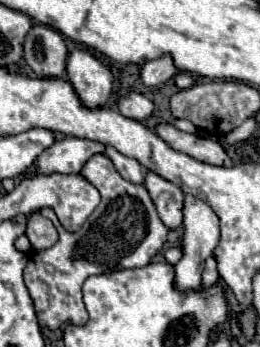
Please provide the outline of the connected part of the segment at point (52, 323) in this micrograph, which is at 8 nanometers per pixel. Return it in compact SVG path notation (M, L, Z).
M93 155L81 169L81 175L99 189L101 203L77 233L65 231L55 213L51 209L43 209L41 215L53 221L55 229L59 231L59 239L53 247L33 253L23 271L39 323L49 329L57 329L65 321L71 321L73 325L85 325L89 321L81 299L81 287L85 279L89 275L111 273L127 267L143 267L151 263L151 259L163 249L169 235L169 227L165 227L159 219L147 189L123 179L107 155Z

